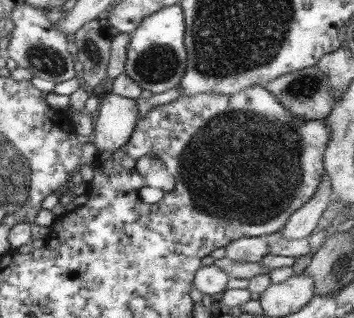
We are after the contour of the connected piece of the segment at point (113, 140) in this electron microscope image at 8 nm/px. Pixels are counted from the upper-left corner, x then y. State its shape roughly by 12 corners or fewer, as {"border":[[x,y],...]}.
{"border":[[100,98],[91,143],[113,153],[139,120],[139,100]]}

